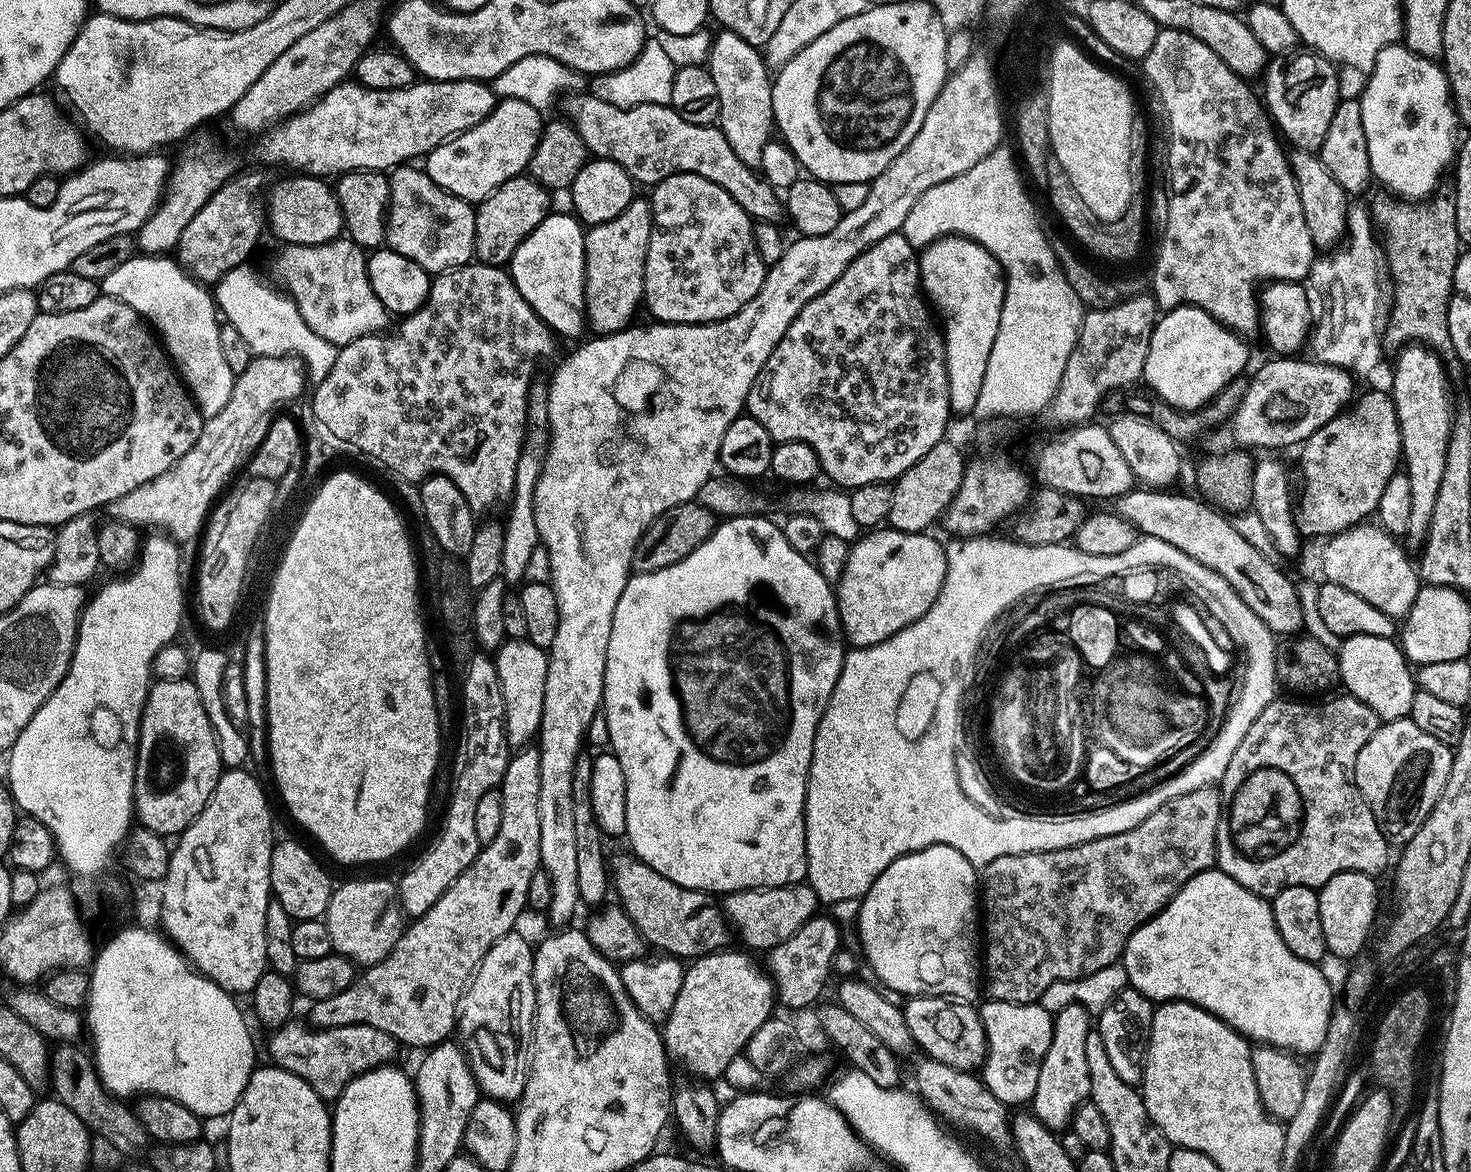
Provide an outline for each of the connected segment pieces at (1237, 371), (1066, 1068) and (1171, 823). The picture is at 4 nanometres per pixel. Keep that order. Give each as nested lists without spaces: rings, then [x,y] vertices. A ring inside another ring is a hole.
[[[1183,304],[1181,308],[1169,308],[1157,319],[1150,338],[1150,354],[1146,354],[1146,366],[1142,377],[1143,383],[1153,388],[1159,399],[1179,409],[1197,409],[1211,402],[1213,398],[1232,379],[1241,375],[1248,364],[1248,348],[1243,339],[1206,314],[1206,310],[1196,308],[1193,304]]]
[[[1080,1004],[1059,1005],[1052,1017],[1050,1050],[1042,1058],[1038,1086],[1030,1110],[1047,1128],[1064,1130],[1072,1123],[1074,1110],[1090,1097],[1090,1070],[1086,1067],[1086,1034],[1093,1031],[1094,1020]]]
[[[1203,787],[1160,806],[1132,830],[1062,850],[1006,854],[983,865],[982,984],[987,999],[1035,1004],[1051,984],[1081,979],[1117,963],[1130,934],[1158,915],[1190,878],[1215,865],[1220,814],[1219,789]]]

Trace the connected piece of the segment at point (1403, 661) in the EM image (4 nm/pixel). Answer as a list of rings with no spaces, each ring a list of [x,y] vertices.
[[[1354,634],[1342,639],[1338,651],[1340,681],[1347,695],[1358,698],[1374,710],[1382,722],[1411,717],[1414,694],[1418,685],[1413,665],[1404,657],[1404,650],[1393,637],[1375,637],[1374,634]]]

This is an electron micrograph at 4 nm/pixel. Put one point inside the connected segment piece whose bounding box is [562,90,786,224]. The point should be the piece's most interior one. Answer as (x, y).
(652, 142)

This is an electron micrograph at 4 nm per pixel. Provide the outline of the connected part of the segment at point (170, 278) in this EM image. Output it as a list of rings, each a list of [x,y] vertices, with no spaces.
[[[137,254],[131,256],[122,266],[117,266],[106,279],[99,281],[100,291],[103,295],[114,298],[118,302],[126,302],[154,329],[163,349],[168,353],[179,377],[184,382],[192,399],[195,400],[200,413],[207,417],[218,414],[226,402],[230,402],[230,390],[234,390],[235,374],[226,363],[222,354],[218,334],[220,333],[221,317],[213,293],[199,280],[189,276],[171,255],[145,256]]]

